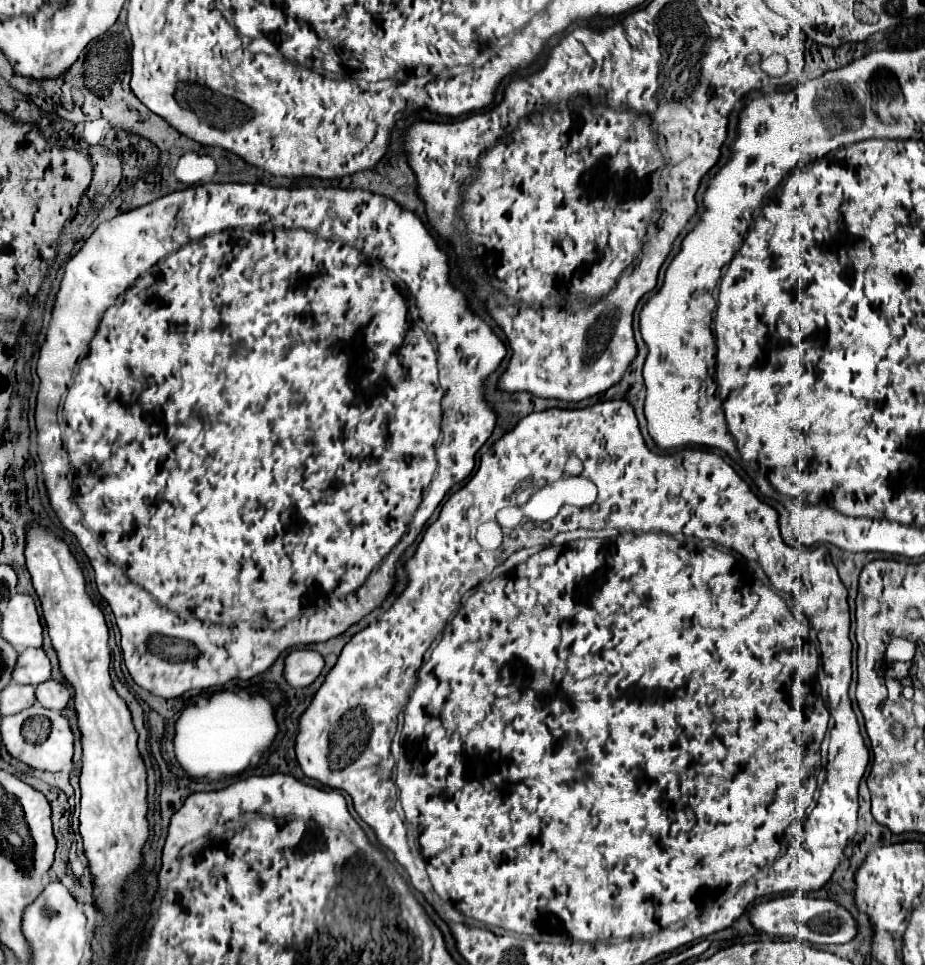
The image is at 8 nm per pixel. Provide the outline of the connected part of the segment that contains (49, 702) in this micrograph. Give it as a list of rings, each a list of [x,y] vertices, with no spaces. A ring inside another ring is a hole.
[[[47,680],[37,686],[37,702],[41,702],[49,710],[61,712],[73,700],[73,692],[67,684],[57,680]]]

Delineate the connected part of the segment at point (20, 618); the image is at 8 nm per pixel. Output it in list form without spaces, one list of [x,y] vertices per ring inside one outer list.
[[[15,594],[9,600],[7,610],[3,612],[1,634],[13,648],[17,648],[17,652],[43,646],[43,626],[31,596]]]

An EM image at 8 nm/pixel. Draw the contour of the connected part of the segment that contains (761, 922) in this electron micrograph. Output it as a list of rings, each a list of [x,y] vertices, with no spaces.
[[[793,892],[785,898],[773,898],[751,910],[751,922],[757,930],[771,936],[799,938],[811,944],[845,944],[857,936],[857,922],[853,914],[835,900],[809,898],[803,892]]]

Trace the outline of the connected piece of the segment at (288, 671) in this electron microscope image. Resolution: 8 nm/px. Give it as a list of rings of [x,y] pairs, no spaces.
[[[293,650],[285,658],[285,678],[295,688],[305,688],[323,672],[325,660],[315,650]]]

